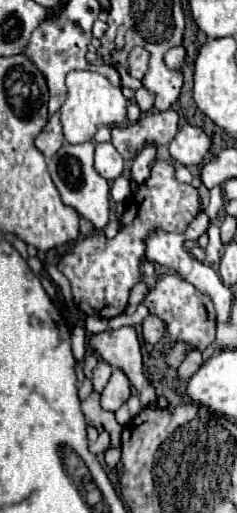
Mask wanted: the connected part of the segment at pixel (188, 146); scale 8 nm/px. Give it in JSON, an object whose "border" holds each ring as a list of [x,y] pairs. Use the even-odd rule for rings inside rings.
{"border":[[[183,125],[169,145],[169,153],[175,161],[193,167],[199,165],[211,147],[211,137],[195,125]]]}

